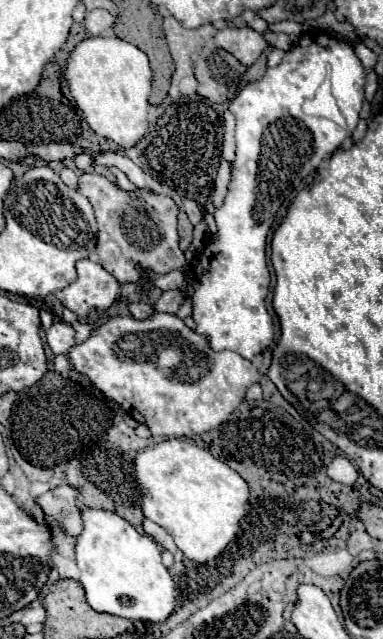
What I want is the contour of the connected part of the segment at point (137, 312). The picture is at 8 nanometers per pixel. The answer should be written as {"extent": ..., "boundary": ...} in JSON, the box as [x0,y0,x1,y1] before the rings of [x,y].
{"extent":[118,297,155,320],"boundary":[[[118,297],[118,303],[124,303],[131,314],[139,320],[148,319],[155,313],[152,306],[144,303],[128,303],[126,297]]]}

